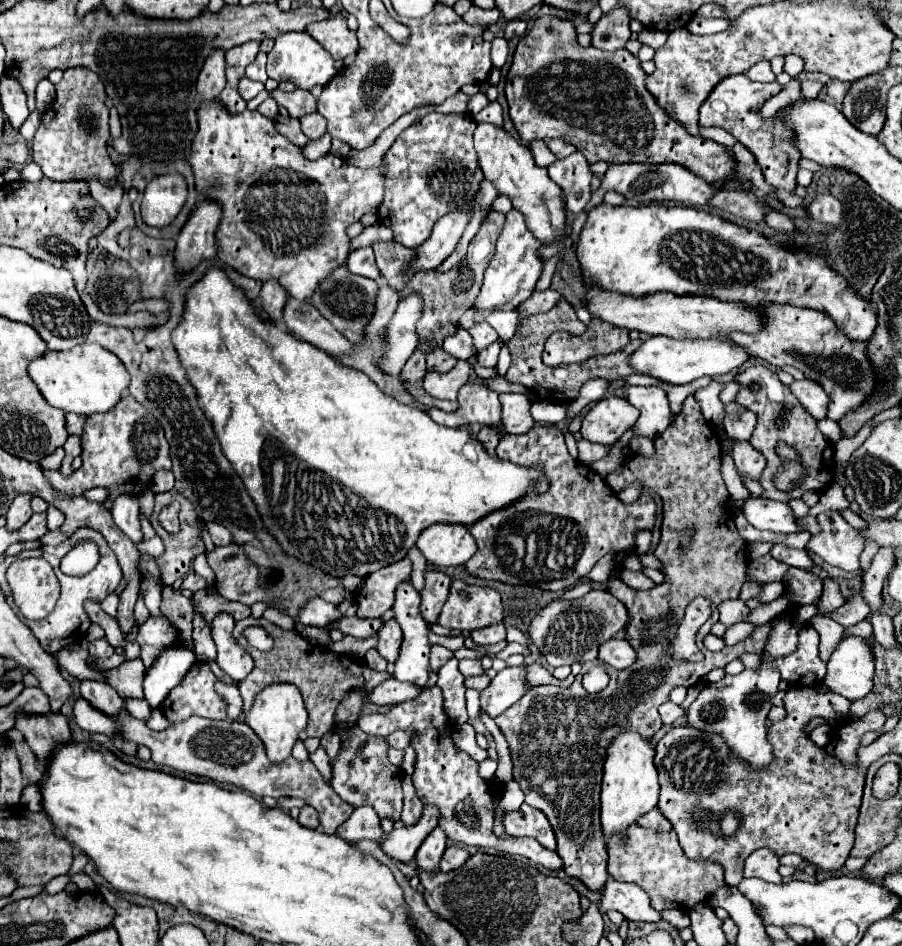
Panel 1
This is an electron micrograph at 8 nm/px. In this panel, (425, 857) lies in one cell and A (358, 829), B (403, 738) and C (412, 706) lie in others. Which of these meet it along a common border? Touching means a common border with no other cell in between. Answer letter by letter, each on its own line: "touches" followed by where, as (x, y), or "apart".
A: apart
B: apart
C: touches (444, 832)

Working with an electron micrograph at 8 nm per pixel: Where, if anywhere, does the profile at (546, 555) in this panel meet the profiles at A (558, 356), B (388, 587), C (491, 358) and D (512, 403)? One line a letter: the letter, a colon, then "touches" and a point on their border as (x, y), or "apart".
A: apart
B: apart
C: apart
D: touches (521, 433)

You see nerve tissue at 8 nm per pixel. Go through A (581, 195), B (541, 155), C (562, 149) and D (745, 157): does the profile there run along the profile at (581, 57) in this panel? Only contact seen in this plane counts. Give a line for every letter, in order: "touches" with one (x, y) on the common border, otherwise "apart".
A: touches (583, 157)
B: touches (535, 140)
C: touches (563, 141)
D: touches (734, 159)

